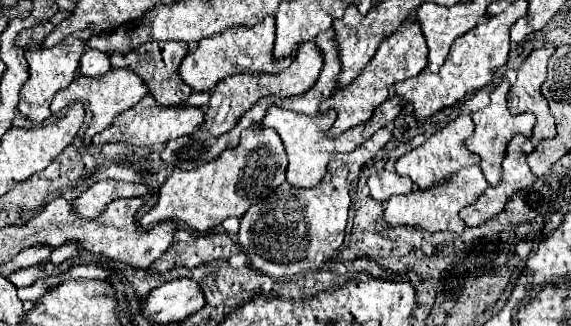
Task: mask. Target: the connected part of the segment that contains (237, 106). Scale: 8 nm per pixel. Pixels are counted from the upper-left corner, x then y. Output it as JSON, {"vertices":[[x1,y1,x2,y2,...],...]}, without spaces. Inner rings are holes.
{"vertices":[[307,42,305,46,301,46,297,50,293,64,279,74,233,74,229,78,225,78,223,82,217,84,217,90,211,92,211,100,205,106,205,122,201,124,201,128,211,132,213,136,221,136,221,134,229,132,237,124,237,118,241,118,241,114,245,114,245,110,249,110,259,98,263,98,263,96,285,98,285,96,297,96,297,94,309,90,315,84,315,80,319,78,321,66,323,66,323,56,321,56,319,48,313,42]]}

